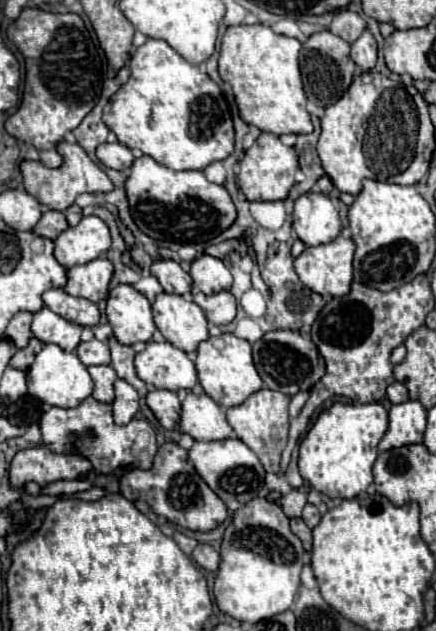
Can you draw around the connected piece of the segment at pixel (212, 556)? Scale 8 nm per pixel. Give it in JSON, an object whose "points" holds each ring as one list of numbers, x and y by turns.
{"points":[[197,545,193,549,193,559,207,571,217,571,219,569,219,561,221,561,221,553,215,551,211,545]]}

